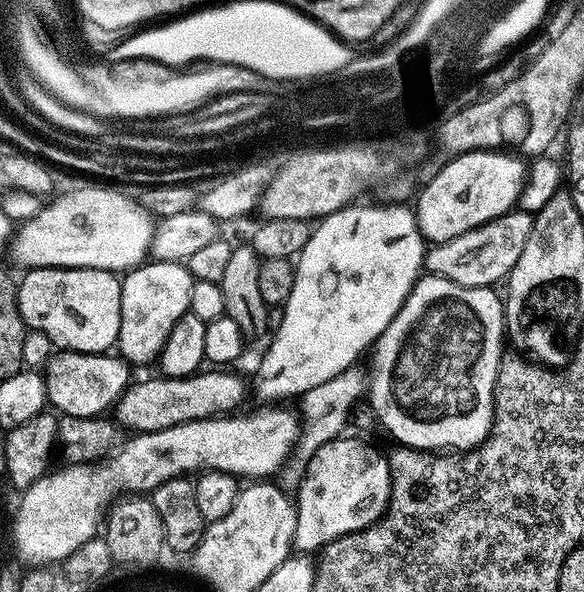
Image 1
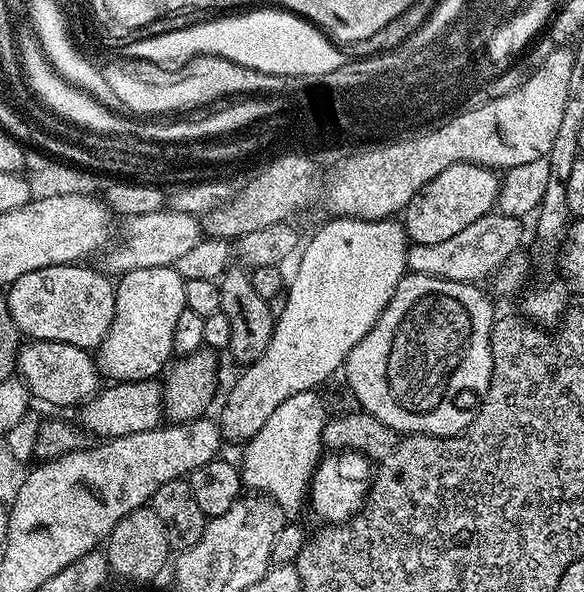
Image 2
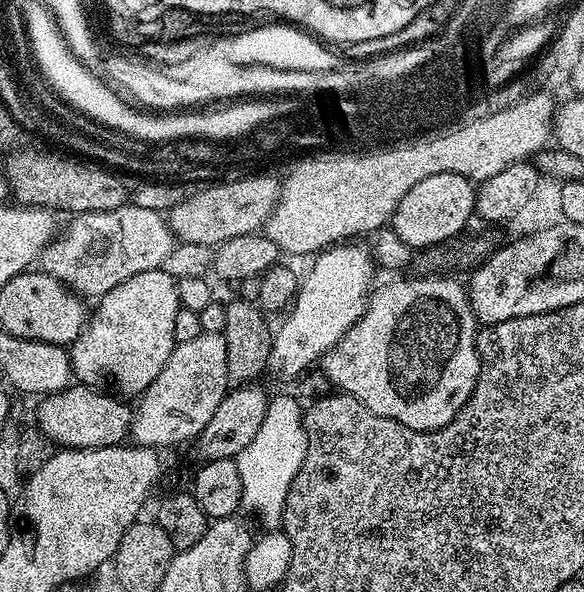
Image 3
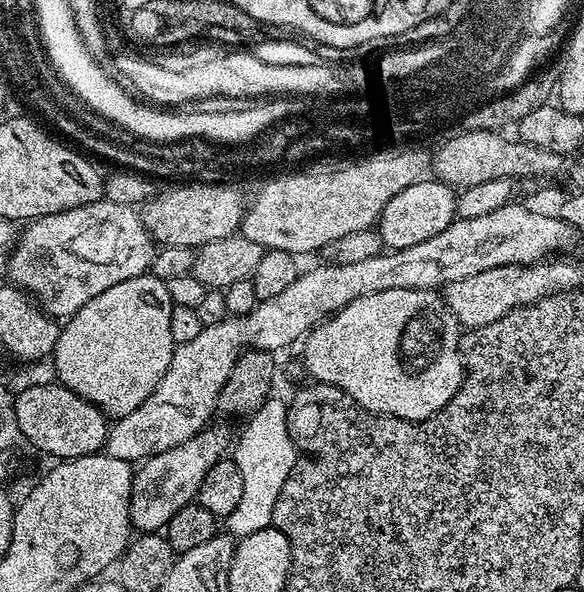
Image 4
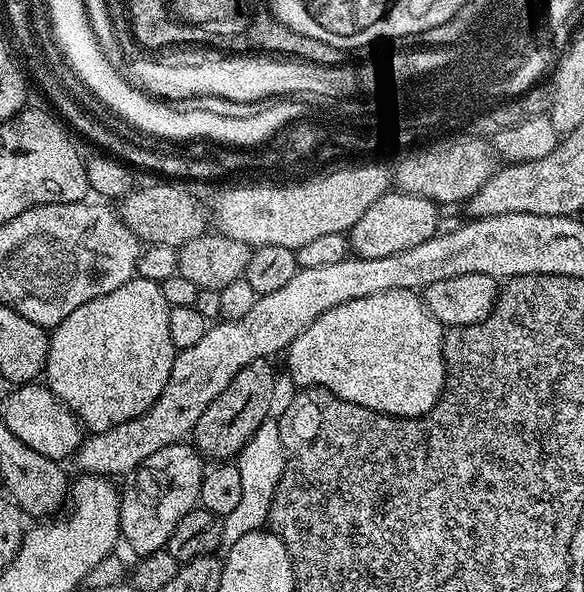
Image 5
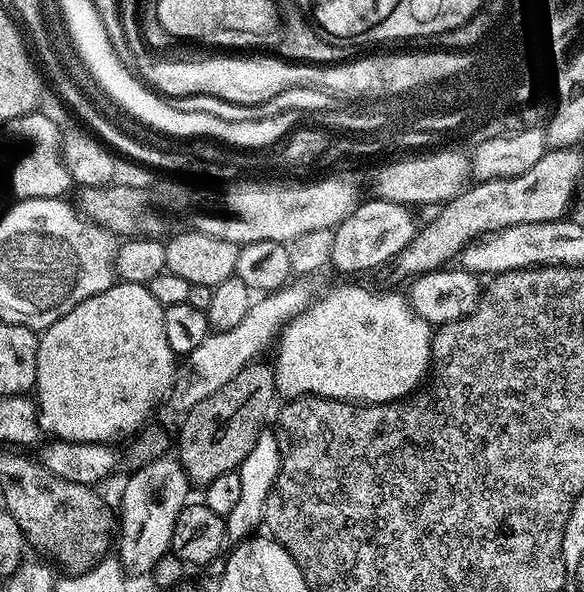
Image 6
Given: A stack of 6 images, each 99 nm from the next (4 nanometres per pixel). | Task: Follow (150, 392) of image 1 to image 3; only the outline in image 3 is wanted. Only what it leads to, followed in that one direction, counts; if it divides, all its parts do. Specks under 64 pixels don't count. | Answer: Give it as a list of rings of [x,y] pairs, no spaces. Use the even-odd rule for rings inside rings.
[[[76,382],[61,392],[43,397],[37,403],[40,405],[36,408],[35,427],[61,449],[105,448],[124,444],[132,431],[133,405],[105,392],[99,387]]]

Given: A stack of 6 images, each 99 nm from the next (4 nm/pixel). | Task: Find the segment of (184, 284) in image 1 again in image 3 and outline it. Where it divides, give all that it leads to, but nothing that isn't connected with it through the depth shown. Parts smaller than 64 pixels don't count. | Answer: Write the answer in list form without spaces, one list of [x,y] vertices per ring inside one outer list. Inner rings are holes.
[[[155,268],[142,274],[134,274],[134,278],[126,278],[114,290],[95,301],[96,309],[91,309],[84,328],[78,338],[70,346],[72,358],[72,375],[81,384],[89,386],[104,386],[112,384],[111,391],[124,398],[139,397],[158,378],[162,366],[170,358],[177,343],[174,338],[174,318],[180,309],[180,299],[176,293],[176,281],[170,274],[160,268]]]

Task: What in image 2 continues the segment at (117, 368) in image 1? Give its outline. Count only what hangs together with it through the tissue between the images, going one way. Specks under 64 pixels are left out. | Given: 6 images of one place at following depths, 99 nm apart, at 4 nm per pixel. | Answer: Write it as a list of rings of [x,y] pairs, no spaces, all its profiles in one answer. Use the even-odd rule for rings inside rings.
[[[34,340],[21,343],[20,352],[16,355],[16,370],[35,399],[37,396],[42,403],[53,404],[56,408],[83,405],[102,387],[102,373],[93,353],[66,342]]]

